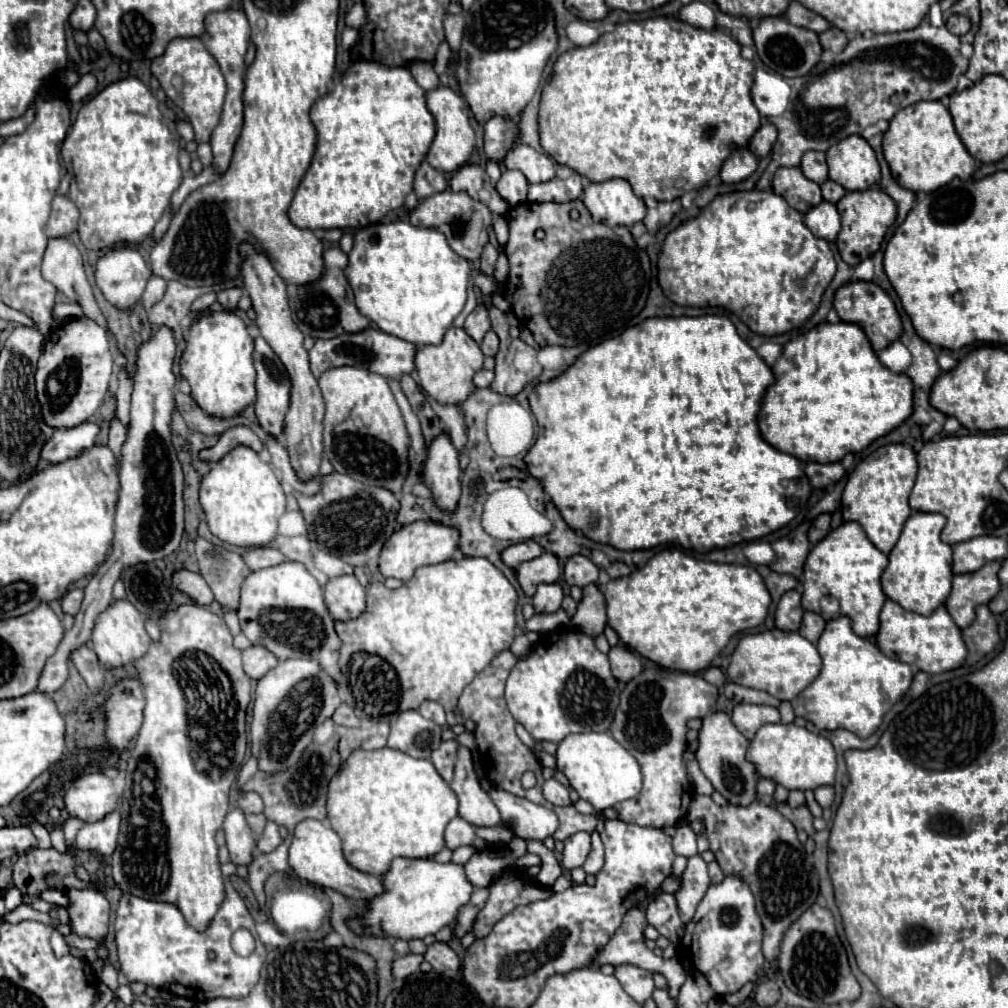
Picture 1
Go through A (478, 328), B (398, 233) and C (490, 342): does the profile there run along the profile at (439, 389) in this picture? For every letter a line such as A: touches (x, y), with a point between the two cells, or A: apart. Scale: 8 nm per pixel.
A: touches (470, 336)
B: touches (439, 343)
C: touches (481, 350)

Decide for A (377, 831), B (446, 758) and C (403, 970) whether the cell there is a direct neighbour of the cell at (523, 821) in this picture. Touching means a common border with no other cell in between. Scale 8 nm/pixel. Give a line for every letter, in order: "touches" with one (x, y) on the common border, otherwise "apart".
A: apart
B: apart
C: apart

